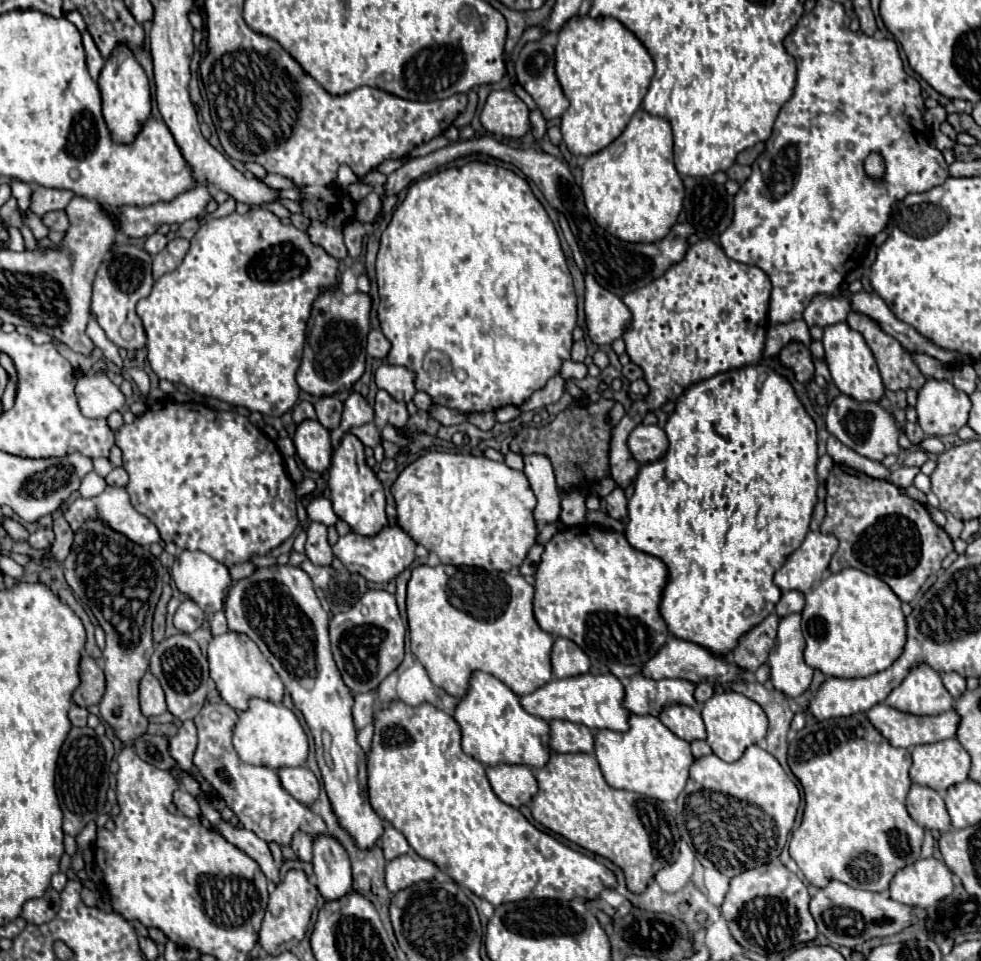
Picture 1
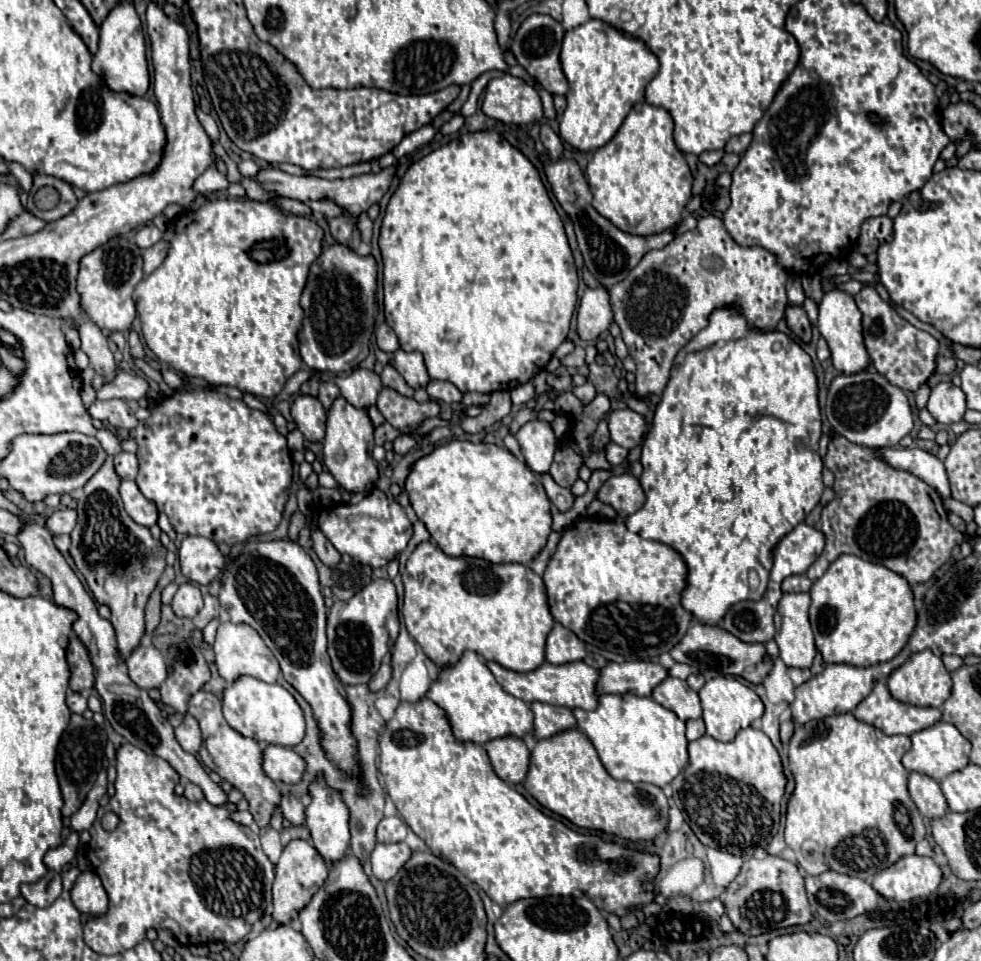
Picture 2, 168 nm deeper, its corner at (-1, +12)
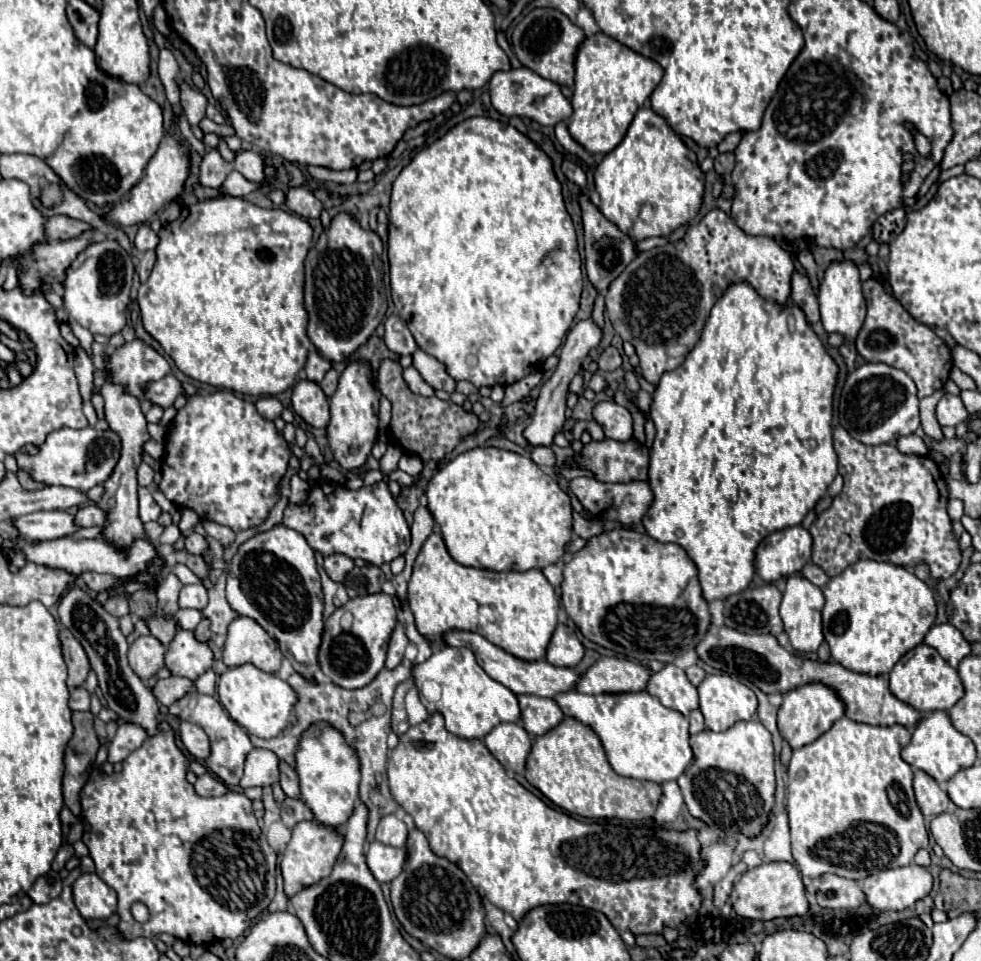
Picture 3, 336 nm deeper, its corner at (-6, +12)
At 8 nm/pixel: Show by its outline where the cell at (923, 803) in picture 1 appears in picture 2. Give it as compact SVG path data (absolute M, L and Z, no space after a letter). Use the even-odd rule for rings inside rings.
M910 773L908 779L908 789L910 789L910 797L916 803L918 811L922 817L944 817L948 811L948 803L944 799L944 793L938 785L938 781L934 781L928 775L922 773Z

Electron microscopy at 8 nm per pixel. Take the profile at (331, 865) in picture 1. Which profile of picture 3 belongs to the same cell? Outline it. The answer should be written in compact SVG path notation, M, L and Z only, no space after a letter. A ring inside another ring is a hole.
M317 723L313 729L303 733L297 749L297 775L301 783L301 799L313 811L315 821L335 831L343 831L353 815L355 801L359 799L359 759L355 751L345 745L345 739L337 733L337 729Z

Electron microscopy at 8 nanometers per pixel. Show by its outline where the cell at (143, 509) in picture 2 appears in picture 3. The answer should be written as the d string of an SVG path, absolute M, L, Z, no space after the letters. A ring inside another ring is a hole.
M139 487L139 517L143 523L157 521L161 515L161 507L155 503L151 491L147 487Z

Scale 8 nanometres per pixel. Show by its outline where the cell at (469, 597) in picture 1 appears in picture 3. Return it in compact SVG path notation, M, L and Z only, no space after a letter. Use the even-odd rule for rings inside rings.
M439 533L427 537L415 559L407 599L417 631L433 645L445 647L443 637L449 631L473 631L523 661L545 659L559 613L559 597L539 569L493 573L465 567L447 553Z

